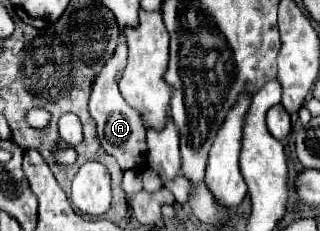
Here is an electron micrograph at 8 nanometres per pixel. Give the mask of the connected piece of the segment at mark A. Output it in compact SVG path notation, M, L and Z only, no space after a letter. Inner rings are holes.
M122 38L118 42L118 50L114 52L110 62L106 62L102 72L94 80L92 96L90 96L90 114L98 124L98 138L102 142L102 148L106 150L106 154L116 158L116 162L120 164L120 168L124 172L126 170L144 170L148 166L148 162L146 162L146 128L144 128L142 114L138 110L134 110L132 106L128 106L118 90L118 80L122 76L122 70L126 68L126 62L128 62L128 48L126 48L126 40Z

